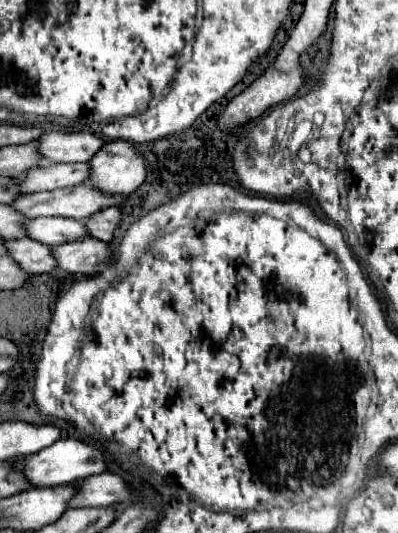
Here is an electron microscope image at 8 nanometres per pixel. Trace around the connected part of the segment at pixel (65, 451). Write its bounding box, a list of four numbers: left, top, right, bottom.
[17,438,107,488]

